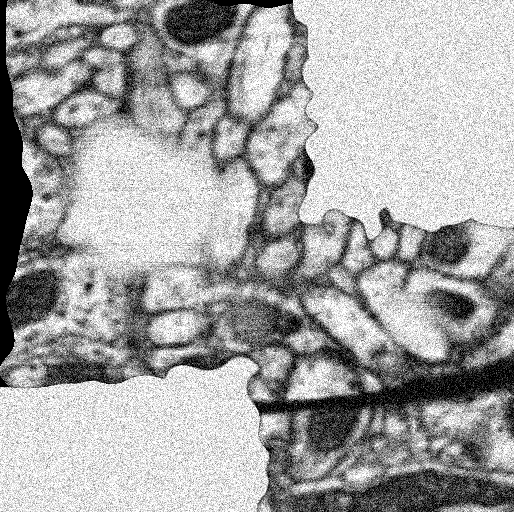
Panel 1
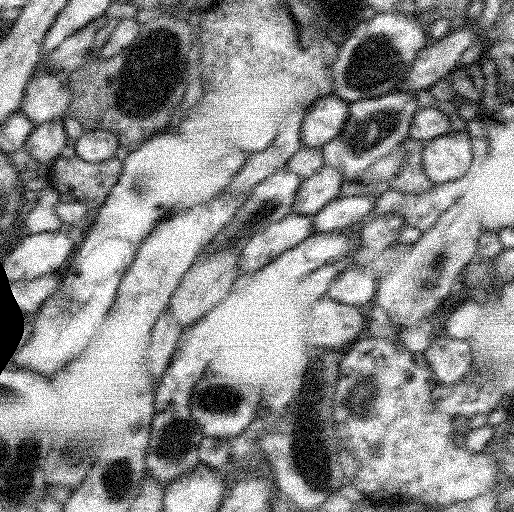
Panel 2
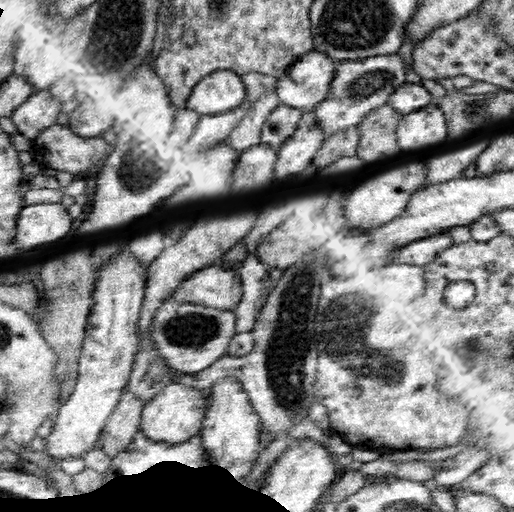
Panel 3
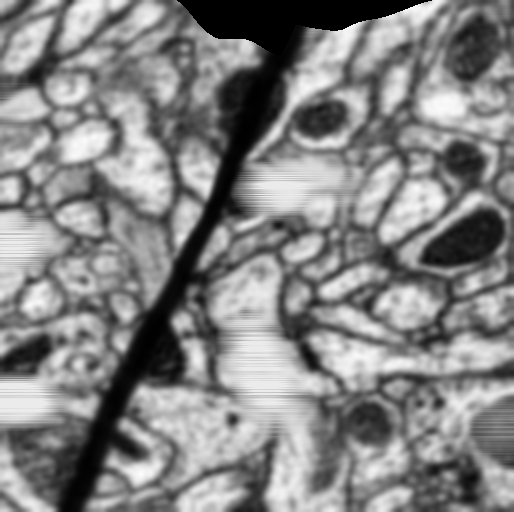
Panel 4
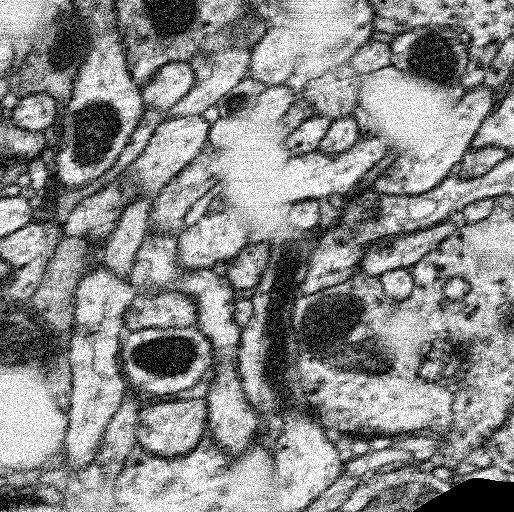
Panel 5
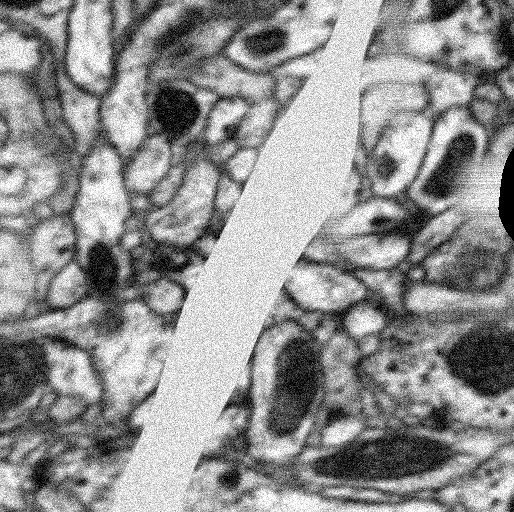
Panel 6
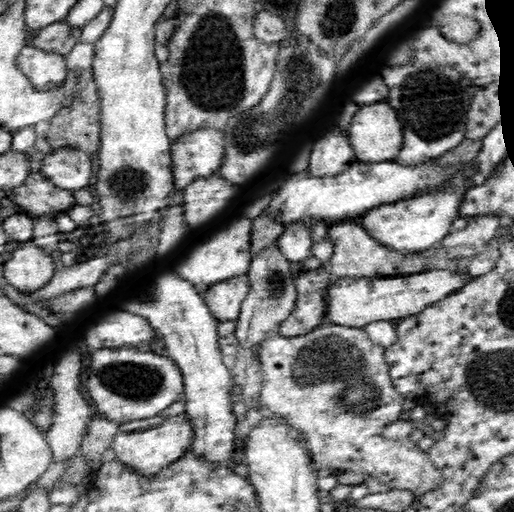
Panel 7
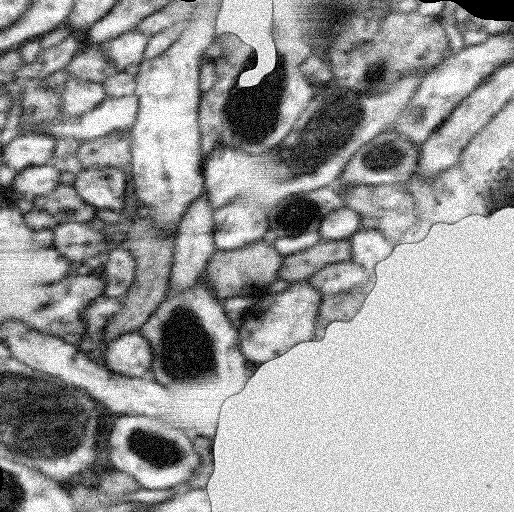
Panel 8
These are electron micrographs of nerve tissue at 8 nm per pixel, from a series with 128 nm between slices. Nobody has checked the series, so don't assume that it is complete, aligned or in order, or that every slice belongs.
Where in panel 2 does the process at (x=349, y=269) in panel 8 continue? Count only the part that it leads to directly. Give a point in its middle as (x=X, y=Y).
(x=274, y=241)

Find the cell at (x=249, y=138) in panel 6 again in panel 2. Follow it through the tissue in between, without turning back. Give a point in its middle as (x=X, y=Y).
(x=345, y=213)

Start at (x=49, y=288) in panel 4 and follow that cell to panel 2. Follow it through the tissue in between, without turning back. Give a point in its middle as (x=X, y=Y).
(x=34, y=257)

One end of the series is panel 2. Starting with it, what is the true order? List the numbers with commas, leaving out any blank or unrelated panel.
2, 3, 5, 7, 8, 4, 6, 1

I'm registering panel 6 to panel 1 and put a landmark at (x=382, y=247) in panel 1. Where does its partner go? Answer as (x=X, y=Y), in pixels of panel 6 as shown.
(x=244, y=164)

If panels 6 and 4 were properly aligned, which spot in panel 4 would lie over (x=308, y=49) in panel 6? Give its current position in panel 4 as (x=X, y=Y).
(x=363, y=121)

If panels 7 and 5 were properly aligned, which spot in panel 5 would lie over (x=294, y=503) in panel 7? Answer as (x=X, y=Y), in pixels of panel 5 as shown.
(x=313, y=457)

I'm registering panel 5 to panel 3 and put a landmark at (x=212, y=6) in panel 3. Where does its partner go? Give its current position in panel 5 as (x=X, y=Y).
(x=164, y=4)

